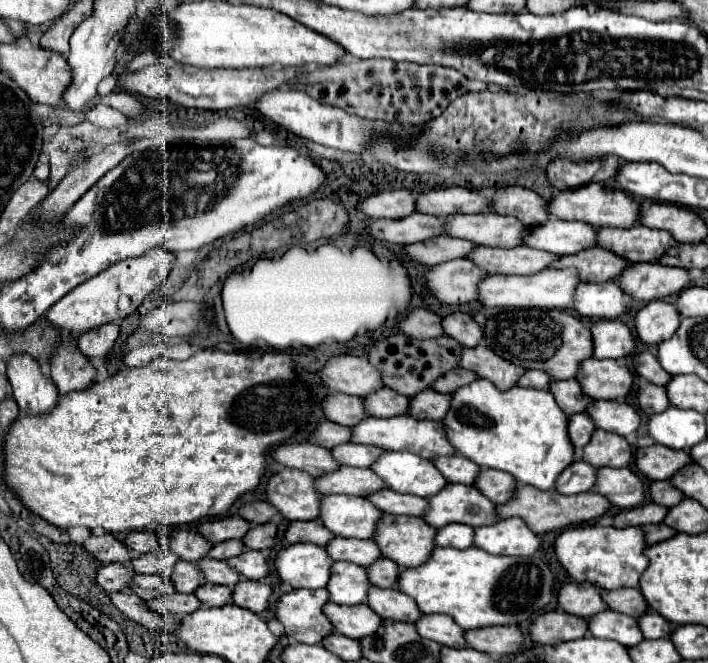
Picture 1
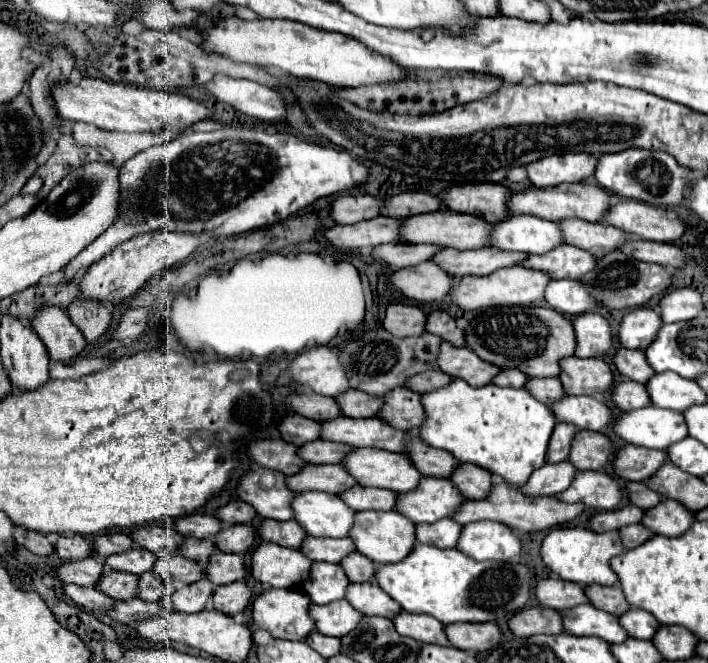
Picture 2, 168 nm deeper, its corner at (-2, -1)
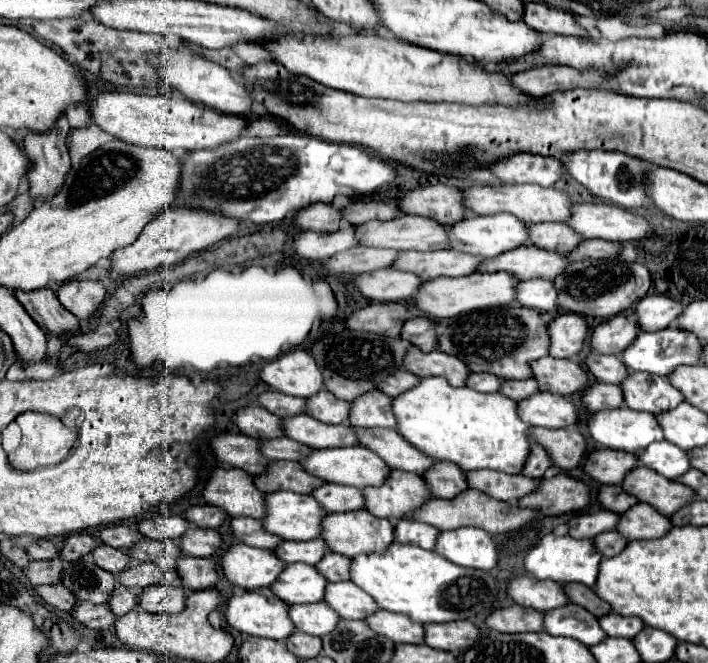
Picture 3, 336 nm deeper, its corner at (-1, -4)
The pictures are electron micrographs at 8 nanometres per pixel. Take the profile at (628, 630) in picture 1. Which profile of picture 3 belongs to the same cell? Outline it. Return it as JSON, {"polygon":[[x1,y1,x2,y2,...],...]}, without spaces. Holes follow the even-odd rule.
{"polygon":[[574,604,546,610,544,632,552,636,570,636,584,646,594,646,596,642,602,642,602,638,606,638,606,634,602,634,602,628,598,626,598,618,582,606]]}

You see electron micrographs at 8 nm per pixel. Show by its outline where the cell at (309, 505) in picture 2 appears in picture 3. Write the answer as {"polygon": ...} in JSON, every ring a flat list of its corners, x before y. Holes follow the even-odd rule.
{"polygon":[[272,492,264,496,266,514,262,528,282,540,312,540,320,536,320,522,326,516,310,496,294,492]]}

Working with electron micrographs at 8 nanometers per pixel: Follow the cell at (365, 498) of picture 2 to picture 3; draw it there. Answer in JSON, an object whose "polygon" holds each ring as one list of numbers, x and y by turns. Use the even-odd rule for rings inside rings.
{"polygon":[[322,484,318,490,314,490,310,496,316,498,316,502,328,512,352,512,364,508,362,492,354,486,338,486,338,484]]}

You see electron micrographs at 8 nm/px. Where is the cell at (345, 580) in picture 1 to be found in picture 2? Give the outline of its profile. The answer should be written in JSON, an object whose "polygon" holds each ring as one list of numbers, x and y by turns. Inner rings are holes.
{"polygon":[[315,561,315,571,311,571,311,579,307,579,307,583,303,583,301,589,311,597,313,603,327,605,343,599,347,587,349,579,343,573,341,565]]}

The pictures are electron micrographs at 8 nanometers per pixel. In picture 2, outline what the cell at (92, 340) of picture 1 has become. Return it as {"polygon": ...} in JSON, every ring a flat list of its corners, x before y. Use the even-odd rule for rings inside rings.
{"polygon":[[75,299,69,305,69,319,79,327,79,331,83,333,85,341,95,345,111,327,113,315,109,309,105,309,103,305,95,303,95,301,81,301]]}

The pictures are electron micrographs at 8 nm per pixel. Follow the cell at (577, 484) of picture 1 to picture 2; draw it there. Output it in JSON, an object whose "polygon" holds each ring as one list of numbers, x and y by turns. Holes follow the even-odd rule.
{"polygon":[[569,461,547,463,547,467,541,467,539,471,535,471,535,475,531,475,527,487,521,487,521,491,531,497,559,495,565,489,569,489,569,485,575,479,575,473,577,469]]}

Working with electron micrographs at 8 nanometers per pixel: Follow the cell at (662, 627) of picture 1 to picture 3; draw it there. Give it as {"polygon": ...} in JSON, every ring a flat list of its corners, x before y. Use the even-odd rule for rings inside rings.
{"polygon":[[606,614,602,618,598,618,600,628,608,634,608,636,622,636,622,638,634,638,634,634,638,634,638,630,642,630,642,620,634,618,634,616,620,616,620,614]]}

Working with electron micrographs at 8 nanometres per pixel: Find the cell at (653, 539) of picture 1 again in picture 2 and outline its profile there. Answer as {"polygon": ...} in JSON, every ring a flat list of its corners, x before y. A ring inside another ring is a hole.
{"polygon":[[641,523,621,529,621,539,623,539,625,549,635,549,635,547,643,545,645,541,649,541,653,535,655,535,655,533,653,533,651,529,647,529,647,527,643,527]]}

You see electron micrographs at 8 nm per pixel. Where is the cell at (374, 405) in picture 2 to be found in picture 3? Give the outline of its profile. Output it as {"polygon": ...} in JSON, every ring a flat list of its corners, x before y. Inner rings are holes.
{"polygon":[[322,390,310,398,306,398,306,414,326,422,326,424,342,424,348,418,350,412,350,404,346,404,344,400,334,398,334,394,330,394,328,390]]}

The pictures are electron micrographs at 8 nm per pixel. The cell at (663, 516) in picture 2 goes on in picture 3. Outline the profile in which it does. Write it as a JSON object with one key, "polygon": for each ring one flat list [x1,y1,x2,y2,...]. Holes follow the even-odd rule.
{"polygon":[[634,504,624,514,620,514,616,532,620,532,626,540,640,538,658,538,670,530,670,518,658,514,652,506]]}

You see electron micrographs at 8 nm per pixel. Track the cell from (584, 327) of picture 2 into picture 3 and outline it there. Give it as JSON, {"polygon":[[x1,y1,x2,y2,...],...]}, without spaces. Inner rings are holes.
{"polygon":[[558,314,548,324,550,348,548,354,554,358,570,358,576,356,588,338,588,324,578,314]]}

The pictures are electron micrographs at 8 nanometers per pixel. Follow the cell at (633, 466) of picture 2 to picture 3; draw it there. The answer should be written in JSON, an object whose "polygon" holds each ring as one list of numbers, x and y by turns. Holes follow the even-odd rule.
{"polygon":[[592,450,586,454,584,474,600,484,620,484,622,478,636,466,634,456,620,450]]}

